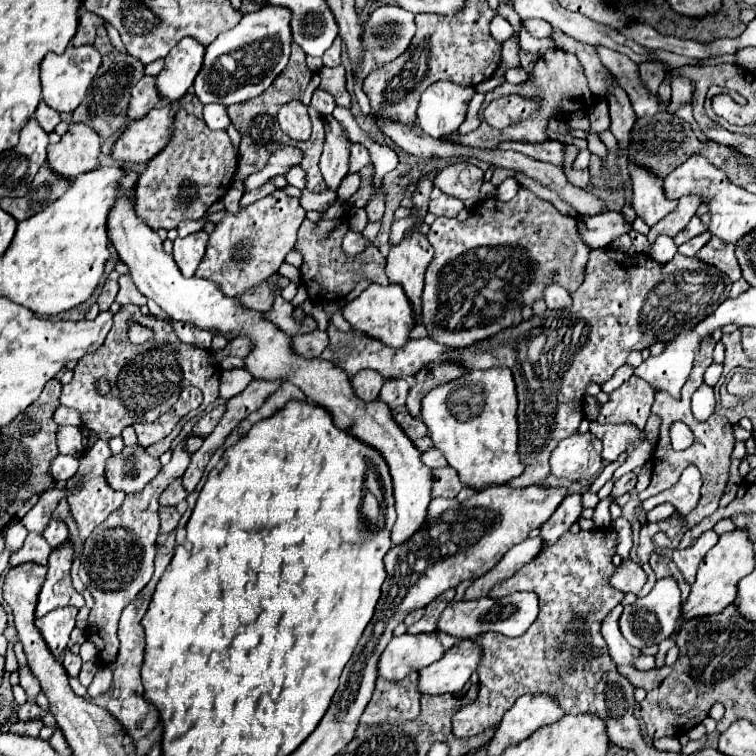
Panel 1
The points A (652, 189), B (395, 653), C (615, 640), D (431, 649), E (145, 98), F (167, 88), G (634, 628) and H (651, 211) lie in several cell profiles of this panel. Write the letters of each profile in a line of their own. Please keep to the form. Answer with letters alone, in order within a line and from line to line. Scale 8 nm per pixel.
A H
B D
C
E
F
G

